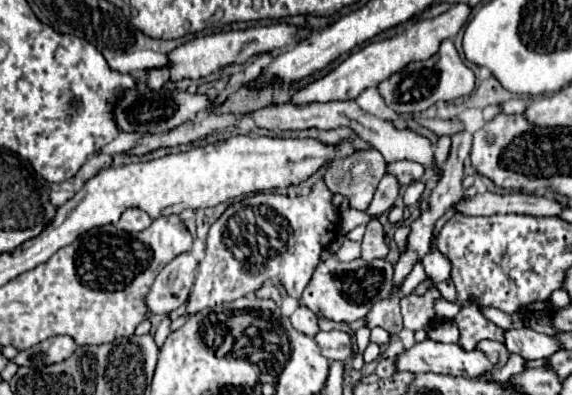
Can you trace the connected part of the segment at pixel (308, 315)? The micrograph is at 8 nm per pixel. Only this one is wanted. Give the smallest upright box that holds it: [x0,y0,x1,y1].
[291,306,321,338]

